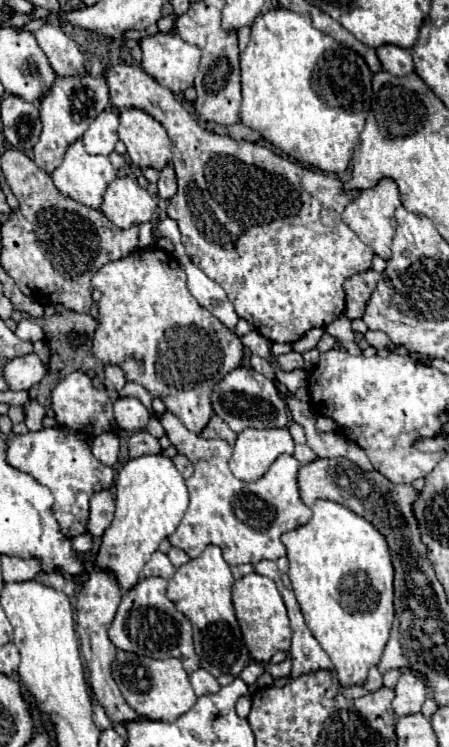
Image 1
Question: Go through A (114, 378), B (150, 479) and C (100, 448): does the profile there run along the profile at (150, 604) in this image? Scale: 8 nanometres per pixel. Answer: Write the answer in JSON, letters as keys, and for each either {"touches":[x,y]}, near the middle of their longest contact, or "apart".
{"A":"apart","B":{"touches":[133,586]},"C":"apart"}

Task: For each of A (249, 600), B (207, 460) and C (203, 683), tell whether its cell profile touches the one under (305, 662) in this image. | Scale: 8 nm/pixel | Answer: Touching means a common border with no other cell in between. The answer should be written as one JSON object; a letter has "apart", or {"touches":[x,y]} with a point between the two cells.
{"A":{"touches":[283,603]},"B":{"touches":[265,559]},"C":"apart"}

